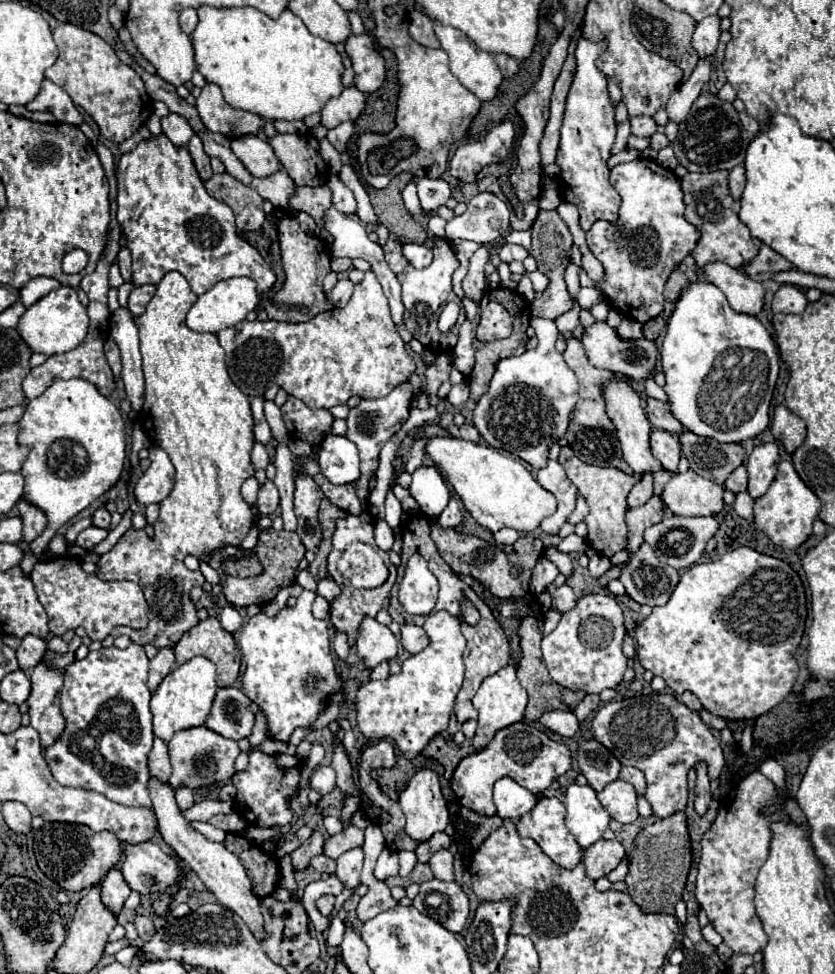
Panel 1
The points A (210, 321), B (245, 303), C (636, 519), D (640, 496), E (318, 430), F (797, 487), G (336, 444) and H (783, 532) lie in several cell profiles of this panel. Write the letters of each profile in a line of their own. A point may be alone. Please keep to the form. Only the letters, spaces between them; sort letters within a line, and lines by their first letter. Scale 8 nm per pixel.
A B
C
D
E
F H
G

